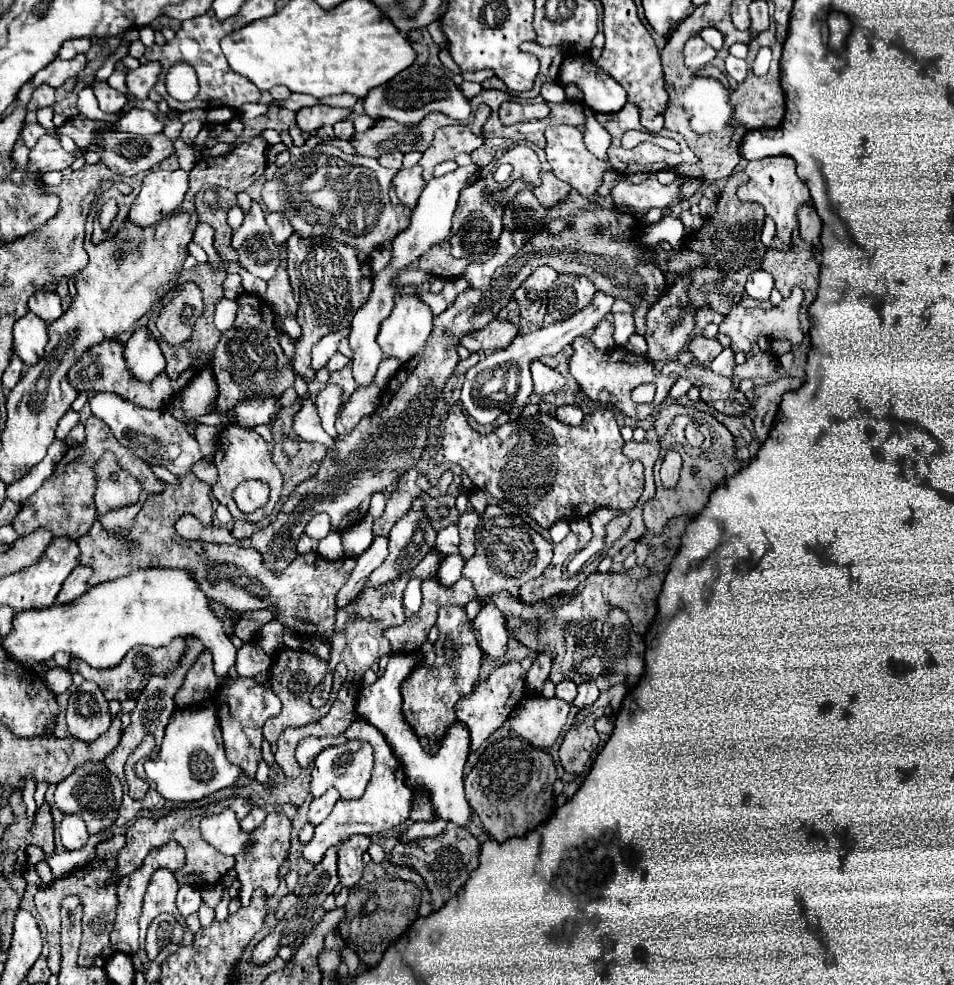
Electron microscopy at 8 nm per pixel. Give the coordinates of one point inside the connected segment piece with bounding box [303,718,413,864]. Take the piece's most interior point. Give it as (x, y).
(384, 806)

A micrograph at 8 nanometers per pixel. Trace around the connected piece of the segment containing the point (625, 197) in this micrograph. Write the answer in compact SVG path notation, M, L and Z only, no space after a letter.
M655 176L641 184L629 184L623 180L611 190L611 194L619 210L625 208L625 212L645 214L649 208L665 208L675 198L679 198L685 182L689 182L689 178L675 178L671 184L661 184Z

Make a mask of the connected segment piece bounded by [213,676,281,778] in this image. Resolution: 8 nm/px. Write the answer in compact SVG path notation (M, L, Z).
M231 678L225 684L219 684L215 696L215 708L223 732L223 742L227 750L227 760L237 764L247 776L255 776L257 764L261 760L261 740L263 740L263 724L267 718L279 714L281 700L273 694L269 686L257 684L253 678Z

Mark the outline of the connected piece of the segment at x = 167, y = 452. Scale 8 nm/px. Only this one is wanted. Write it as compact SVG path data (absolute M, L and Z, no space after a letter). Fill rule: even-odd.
M97 392L89 400L89 406L91 406L91 412L97 418L101 418L115 432L115 438L123 446L131 448L147 464L161 464L175 476L185 476L187 472L191 472L193 464L201 458L195 438L167 410L141 408L141 406L135 406L129 400L123 400L121 396L115 396L109 392Z

